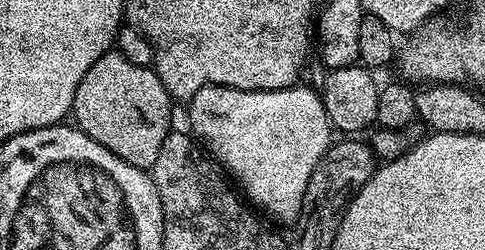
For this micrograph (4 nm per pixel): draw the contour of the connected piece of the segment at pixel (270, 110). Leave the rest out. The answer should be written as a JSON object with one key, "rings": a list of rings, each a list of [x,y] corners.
{"rings":[[[297,85],[277,91],[203,87],[192,95],[187,107],[188,123],[192,126],[191,134],[203,144],[207,154],[231,176],[234,183],[236,178],[235,186],[243,192],[247,202],[253,208],[261,207],[269,215],[269,220],[277,219],[280,223],[288,223],[287,225],[295,224],[302,213],[302,197],[306,197],[310,173],[314,173],[318,161],[322,161],[334,139],[334,128],[328,121],[323,98],[308,85]]]}

